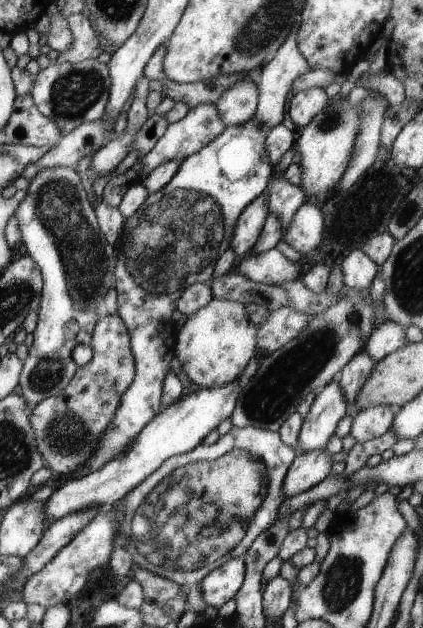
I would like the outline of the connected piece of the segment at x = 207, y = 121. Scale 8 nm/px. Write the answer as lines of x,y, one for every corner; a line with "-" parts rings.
202,103
188,109
186,116
180,120
170,123
164,134
153,143
153,147
141,158
139,162
139,176
143,179
151,170
154,170
160,163
178,160
183,161
187,156
194,154
210,141
213,141
222,130
225,124
217,114
216,103

